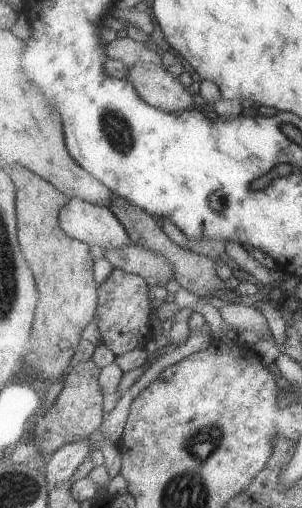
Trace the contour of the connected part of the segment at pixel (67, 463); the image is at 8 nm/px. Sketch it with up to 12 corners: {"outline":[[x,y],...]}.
{"outline":[[90,437],[64,445],[44,466],[54,486],[92,454]]}

